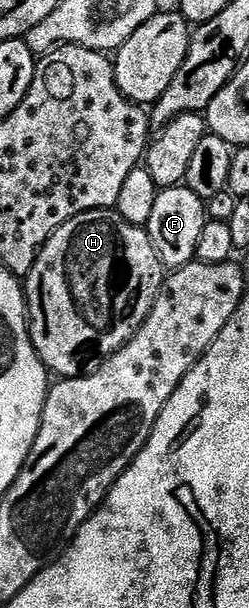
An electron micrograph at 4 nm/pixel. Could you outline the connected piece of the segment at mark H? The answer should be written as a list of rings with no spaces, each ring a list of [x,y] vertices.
[[[113,209],[88,211],[87,213],[79,213],[79,217],[71,217],[71,221],[67,221],[62,225],[43,244],[40,253],[37,255],[35,265],[23,279],[27,318],[29,320],[29,336],[33,339],[33,347],[37,351],[37,356],[45,362],[46,368],[54,376],[61,379],[77,379],[83,374],[96,371],[100,364],[104,363],[110,355],[114,355],[141,328],[143,321],[149,315],[149,310],[153,307],[153,302],[156,301],[157,295],[161,291],[162,282],[163,264],[161,258],[157,255],[157,250],[153,248],[153,243],[149,239],[149,232],[145,227],[131,225],[122,215],[118,215],[116,210]]]

